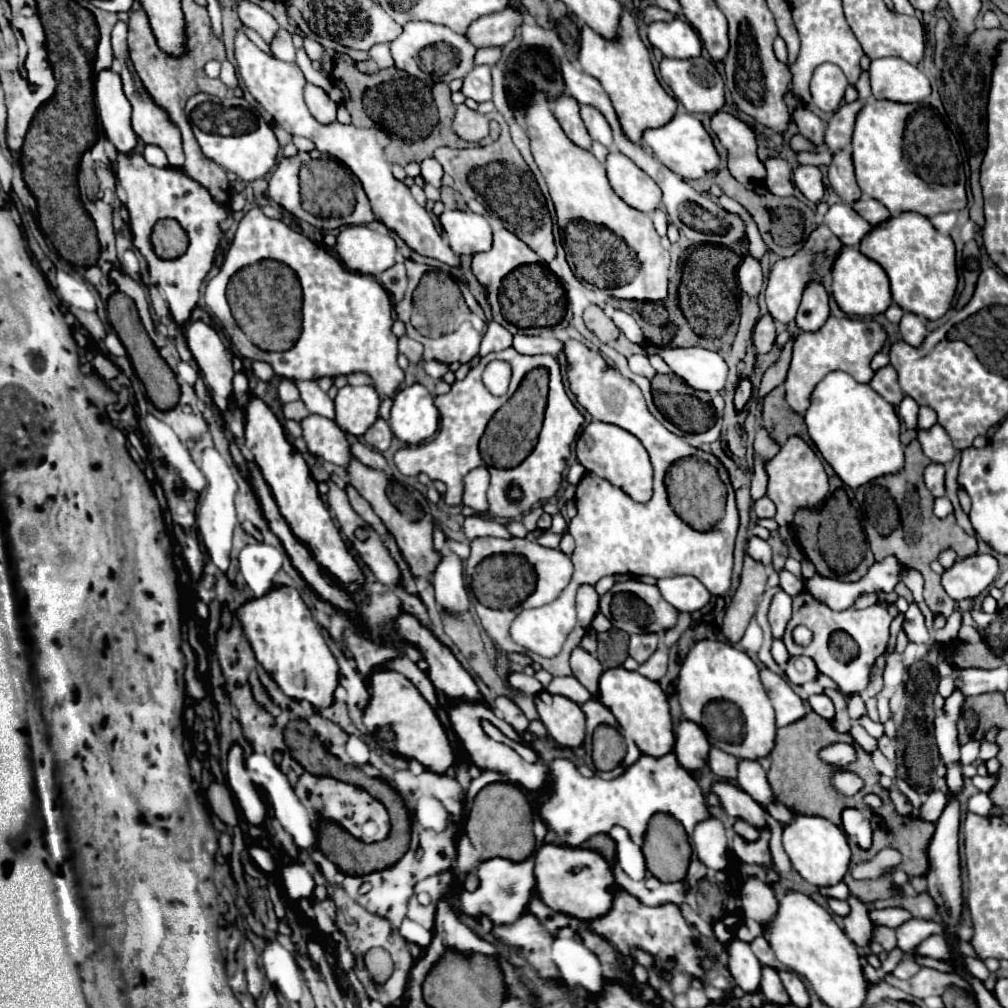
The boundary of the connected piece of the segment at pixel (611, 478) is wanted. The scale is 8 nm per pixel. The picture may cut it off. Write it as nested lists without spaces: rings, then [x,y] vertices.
[[[592,420],[578,438],[576,454],[578,454],[578,462],[586,470],[622,488],[632,500],[648,502],[652,498],[652,464],[648,452],[642,446],[642,442],[634,434],[626,432],[624,428],[618,428],[616,424]]]

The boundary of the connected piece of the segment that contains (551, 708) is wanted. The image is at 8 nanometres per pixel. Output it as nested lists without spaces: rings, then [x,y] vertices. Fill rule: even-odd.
[[[552,696],[552,704],[544,704],[540,698],[534,698],[538,714],[548,734],[566,748],[578,748],[586,736],[586,718],[580,706],[566,696]]]

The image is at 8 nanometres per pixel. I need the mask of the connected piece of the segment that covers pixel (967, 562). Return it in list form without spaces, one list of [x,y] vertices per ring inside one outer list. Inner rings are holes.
[[[988,554],[968,556],[964,560],[956,560],[950,570],[942,576],[942,586],[954,600],[974,598],[984,592],[994,578],[998,576],[998,562]]]

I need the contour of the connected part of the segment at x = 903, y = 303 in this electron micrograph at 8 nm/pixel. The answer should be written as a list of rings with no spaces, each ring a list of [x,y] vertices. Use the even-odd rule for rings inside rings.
[[[916,212],[892,216],[862,238],[860,252],[886,270],[892,300],[902,310],[924,316],[926,320],[940,320],[948,312],[958,286],[956,248],[952,238],[940,234],[926,216]]]

